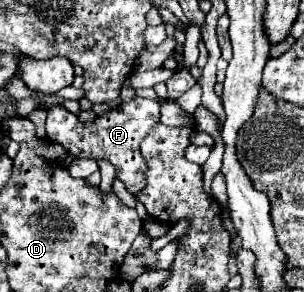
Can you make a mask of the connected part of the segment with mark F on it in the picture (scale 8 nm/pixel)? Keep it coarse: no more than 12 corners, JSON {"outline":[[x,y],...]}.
{"outline":[[134,97],[82,125],[48,109],[48,139],[74,157],[108,159],[130,193],[146,181],[140,141],[160,103]]}

